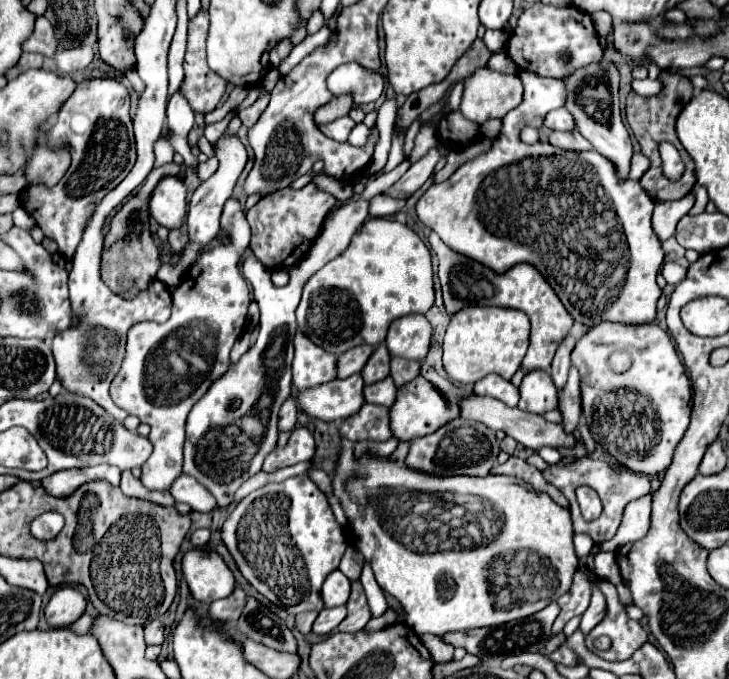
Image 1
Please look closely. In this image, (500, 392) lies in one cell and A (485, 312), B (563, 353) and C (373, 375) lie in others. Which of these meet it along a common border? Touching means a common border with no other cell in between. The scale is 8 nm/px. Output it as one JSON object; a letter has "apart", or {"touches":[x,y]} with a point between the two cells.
{"A":{"touches":[492,373]},"B":"apart","C":"apart"}

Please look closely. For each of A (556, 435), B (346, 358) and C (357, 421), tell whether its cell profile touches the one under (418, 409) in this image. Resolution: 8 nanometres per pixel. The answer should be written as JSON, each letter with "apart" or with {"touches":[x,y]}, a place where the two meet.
{"A":{"touches":[458,408]},"B":"apart","C":{"touches":[389,423]}}

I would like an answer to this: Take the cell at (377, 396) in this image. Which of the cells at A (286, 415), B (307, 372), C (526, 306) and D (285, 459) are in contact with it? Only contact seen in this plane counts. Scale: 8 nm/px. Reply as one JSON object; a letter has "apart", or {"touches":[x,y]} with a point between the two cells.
{"A":"apart","B":"apart","C":"apart","D":"apart"}

